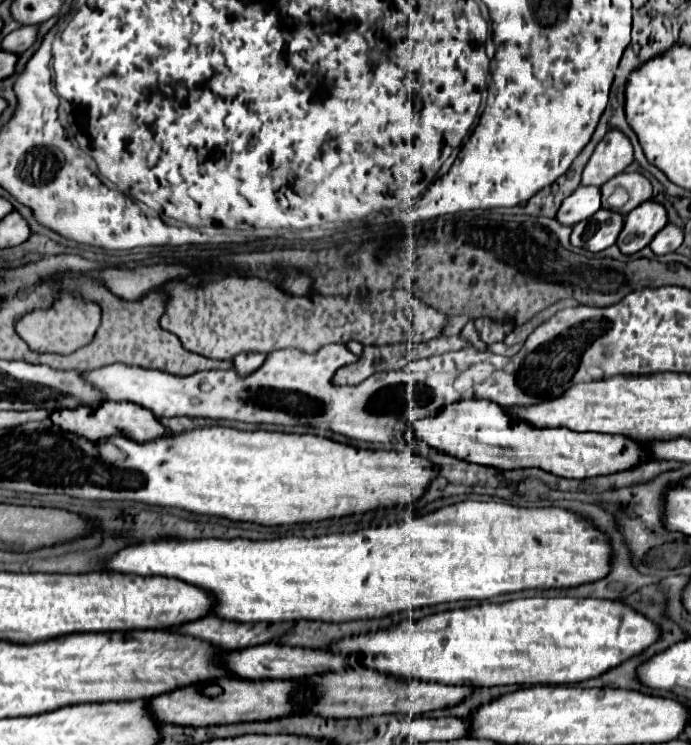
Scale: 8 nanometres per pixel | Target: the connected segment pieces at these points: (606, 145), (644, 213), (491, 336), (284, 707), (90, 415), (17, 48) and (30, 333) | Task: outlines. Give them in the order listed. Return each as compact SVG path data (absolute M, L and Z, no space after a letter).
M610 129L596 145L584 173L582 185L602 187L614 175L622 173L634 159L632 143L620 129Z
M644 201L644 205L638 205L624 221L624 229L618 237L618 247L622 253L632 255L636 251L640 251L642 247L646 247L654 235L664 229L668 223L668 215L664 205L660 205L658 201Z
M478 319L476 321L478 329L480 329L480 339L486 345L492 345L496 341L502 341L506 337L506 333L512 331L512 321L504 321L504 323L494 323L490 319Z
M222 677L215 681L222 687L222 693L216 697L206 697L198 691L196 685L178 687L174 691L156 695L148 699L148 711L156 723L172 723L172 725L226 725L240 721L266 721L272 717L284 717L288 713L296 713L292 705L288 705L288 693L292 693L292 680L256 680Z
M102 401L98 407L92 405L78 405L74 409L58 409L50 413L50 419L54 425L68 429L70 433L80 433L80 437L88 437L90 441L100 441L110 435L126 435L130 439L142 439L142 441L152 441L158 435L168 435L170 431L164 429L158 419L144 407L128 401Z
M24 25L4 37L2 49L12 51L12 53L24 53L28 47L32 47L32 43L36 41L36 35L38 35L36 25Z
M60 295L60 299L50 309L36 309L16 323L16 333L28 343L36 353L58 353L68 355L82 345L88 345L100 325L100 307L96 303L84 303L72 295Z

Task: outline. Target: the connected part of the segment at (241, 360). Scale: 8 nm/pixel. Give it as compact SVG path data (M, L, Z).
M242 353L240 357L234 359L234 369L238 373L248 375L248 373L256 371L264 363L264 357L266 357L264 353Z

